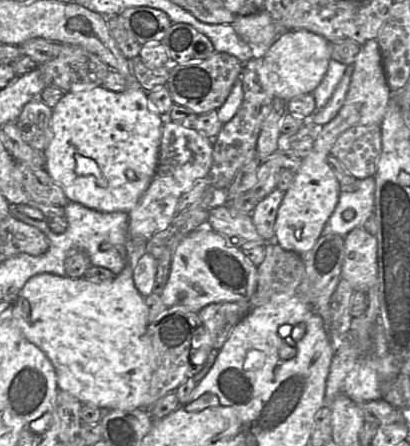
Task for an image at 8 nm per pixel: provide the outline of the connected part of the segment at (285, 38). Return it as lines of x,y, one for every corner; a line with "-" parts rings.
306,29
282,32
261,53
262,65
258,68
259,79
267,92
275,98
289,101
305,93
312,93
324,78
331,58
331,43
321,35

